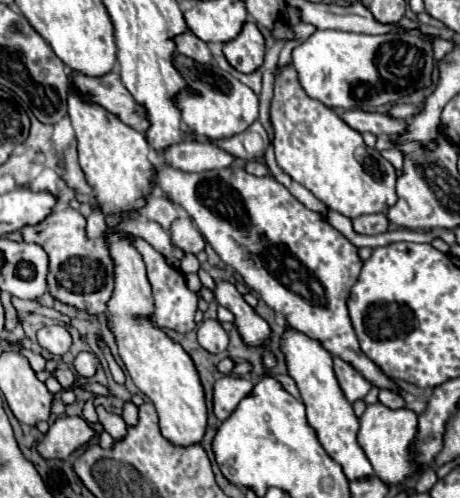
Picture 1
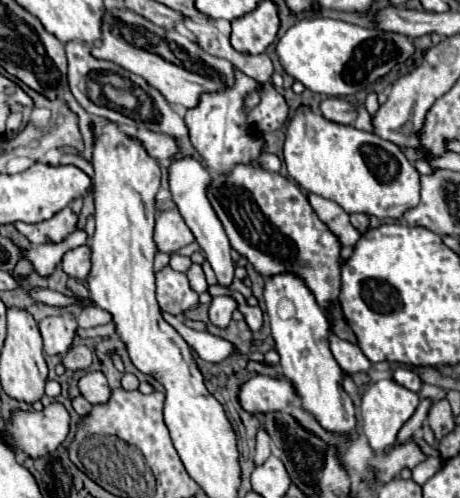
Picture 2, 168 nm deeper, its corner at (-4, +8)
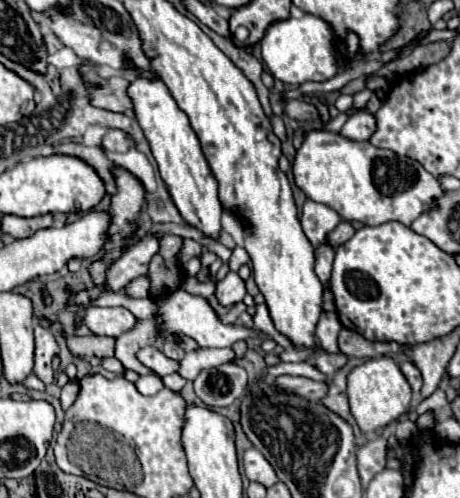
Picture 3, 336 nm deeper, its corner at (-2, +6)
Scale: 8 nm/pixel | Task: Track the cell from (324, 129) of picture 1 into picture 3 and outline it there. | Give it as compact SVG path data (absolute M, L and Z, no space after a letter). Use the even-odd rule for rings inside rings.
M310 130L296 150L292 164L294 184L314 202L334 208L344 220L358 220L378 226L390 220L410 226L424 210L432 208L432 198L442 194L440 182L416 160L396 156L370 142L348 140L328 130Z

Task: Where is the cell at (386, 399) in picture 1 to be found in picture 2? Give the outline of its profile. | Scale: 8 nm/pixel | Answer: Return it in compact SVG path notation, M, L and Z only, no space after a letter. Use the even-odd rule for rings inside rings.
M400 366L400 368L394 370L392 378L394 378L398 384L406 386L408 390L412 390L412 392L420 392L422 380L420 380L420 376L418 376L414 370L410 370L410 368L406 368L406 366Z

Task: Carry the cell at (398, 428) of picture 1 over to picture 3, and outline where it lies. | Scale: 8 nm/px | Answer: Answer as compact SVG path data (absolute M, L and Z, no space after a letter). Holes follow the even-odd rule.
M374 358L364 362L362 366L356 366L352 374L348 376L348 400L352 416L356 418L362 432L376 432L390 422L398 420L408 408L412 400L412 390L396 366L392 358Z

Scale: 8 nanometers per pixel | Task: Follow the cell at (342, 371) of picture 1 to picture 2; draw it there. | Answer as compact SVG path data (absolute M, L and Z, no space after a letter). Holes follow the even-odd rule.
M330 330L330 350L346 374L370 370L370 360L366 360L362 350L356 344L350 344L350 342L338 338L332 330Z

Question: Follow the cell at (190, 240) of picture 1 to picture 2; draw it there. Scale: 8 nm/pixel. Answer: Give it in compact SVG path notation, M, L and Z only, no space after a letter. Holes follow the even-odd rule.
M176 208L168 210L166 214L156 218L154 244L156 244L158 252L174 254L192 242L194 242L194 234L190 232L190 228L186 228L186 222L182 220L182 216Z

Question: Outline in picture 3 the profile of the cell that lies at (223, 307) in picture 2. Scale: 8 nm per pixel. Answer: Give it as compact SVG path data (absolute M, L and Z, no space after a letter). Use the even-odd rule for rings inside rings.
M230 272L222 282L216 284L216 298L224 308L230 308L230 306L242 302L244 294L246 294L244 280L236 272Z

